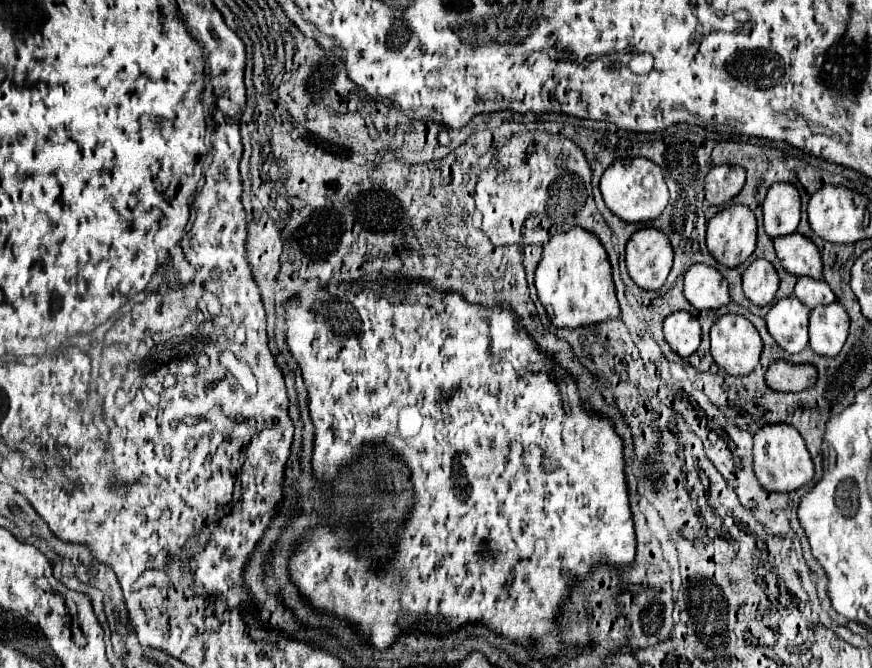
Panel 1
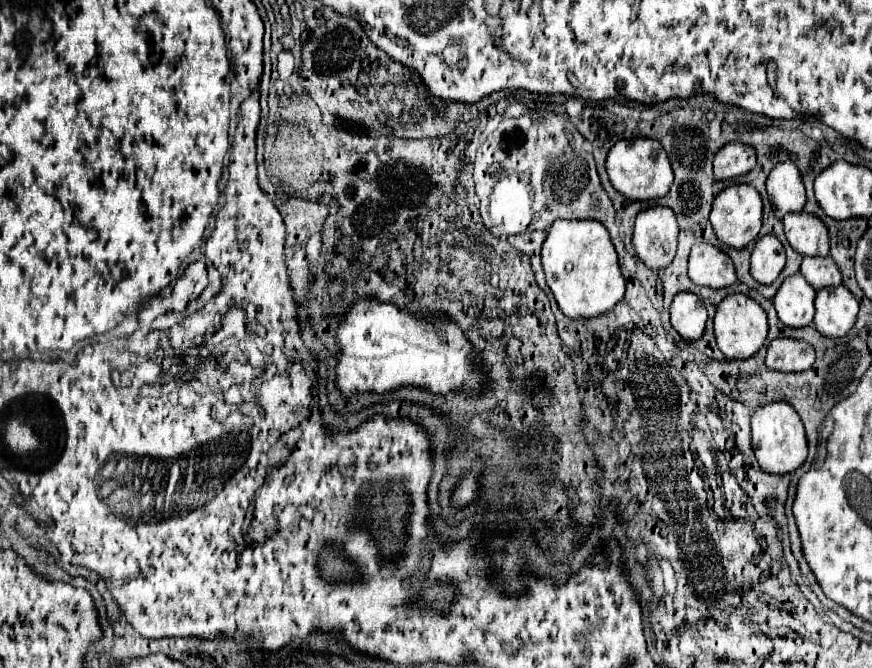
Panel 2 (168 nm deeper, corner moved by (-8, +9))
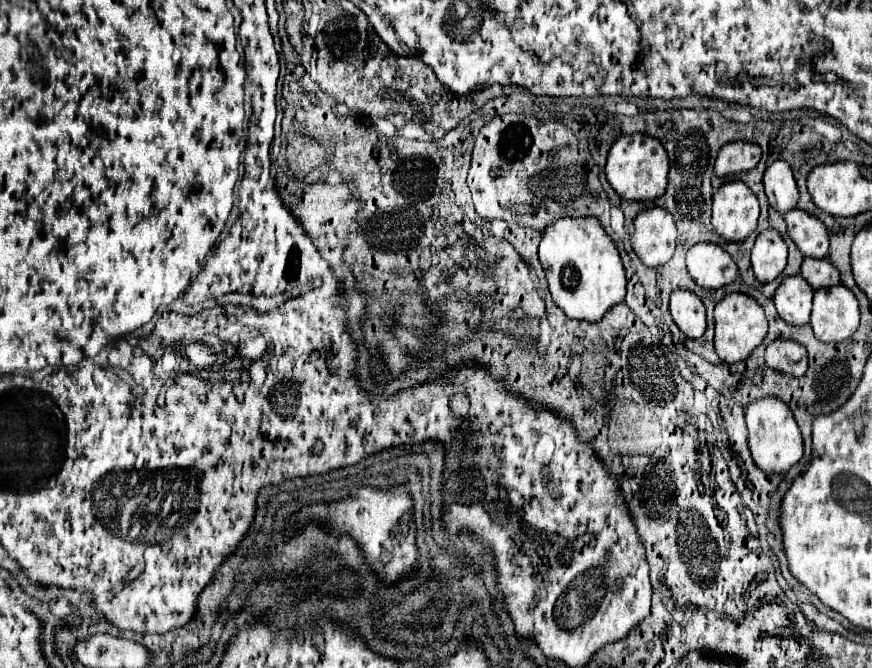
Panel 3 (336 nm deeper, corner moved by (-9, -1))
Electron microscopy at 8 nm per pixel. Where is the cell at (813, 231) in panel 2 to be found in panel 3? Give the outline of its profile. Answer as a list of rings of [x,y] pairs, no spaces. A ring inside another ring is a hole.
[[[793,209],[785,215],[785,221],[787,221],[789,237],[793,239],[793,243],[799,247],[799,251],[805,257],[813,257],[813,259],[827,257],[829,233],[817,217],[801,209]]]

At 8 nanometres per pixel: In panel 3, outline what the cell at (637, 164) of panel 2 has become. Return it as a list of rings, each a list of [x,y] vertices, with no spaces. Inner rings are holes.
[[[639,133],[619,137],[613,143],[605,165],[607,181],[619,193],[619,197],[627,201],[655,201],[661,195],[665,195],[667,171],[669,171],[669,159],[663,145],[657,139]]]

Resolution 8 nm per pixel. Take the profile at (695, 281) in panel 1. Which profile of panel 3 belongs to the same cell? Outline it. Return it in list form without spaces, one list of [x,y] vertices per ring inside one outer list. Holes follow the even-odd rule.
[[[697,243],[687,253],[687,269],[695,283],[707,291],[721,289],[739,277],[733,259],[715,243]]]

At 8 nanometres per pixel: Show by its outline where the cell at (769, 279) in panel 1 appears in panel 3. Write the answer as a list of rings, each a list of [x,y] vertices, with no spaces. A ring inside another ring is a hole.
[[[775,229],[759,233],[751,251],[751,267],[759,283],[775,281],[787,265],[787,245]]]

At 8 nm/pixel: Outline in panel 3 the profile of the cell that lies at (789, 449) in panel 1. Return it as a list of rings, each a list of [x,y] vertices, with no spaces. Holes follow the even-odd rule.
[[[759,399],[749,403],[745,407],[745,421],[749,429],[749,449],[761,471],[769,475],[785,475],[795,463],[799,463],[803,457],[801,431],[793,419],[793,413],[785,407],[785,403],[781,403],[781,399]]]

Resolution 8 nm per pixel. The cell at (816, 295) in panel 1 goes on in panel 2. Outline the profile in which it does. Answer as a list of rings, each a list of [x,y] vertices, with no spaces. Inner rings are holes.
[[[804,257],[800,273],[808,279],[814,289],[836,287],[842,283],[842,273],[832,261],[832,257]]]

